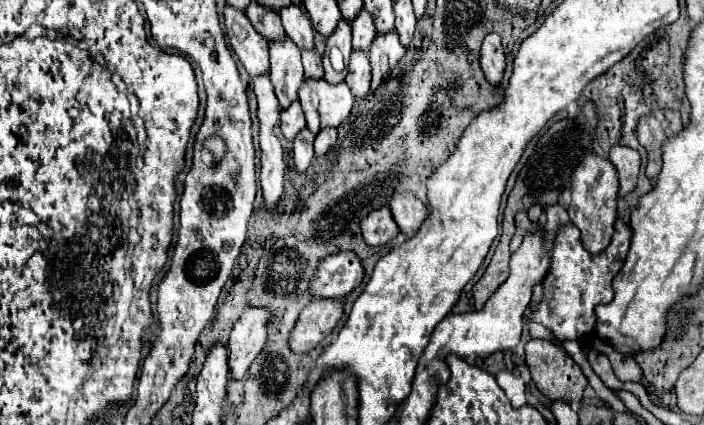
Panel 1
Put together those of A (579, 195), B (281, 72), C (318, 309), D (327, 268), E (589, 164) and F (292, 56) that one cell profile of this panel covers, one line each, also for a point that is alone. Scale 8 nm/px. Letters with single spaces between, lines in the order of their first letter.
A E
B F
C
D

